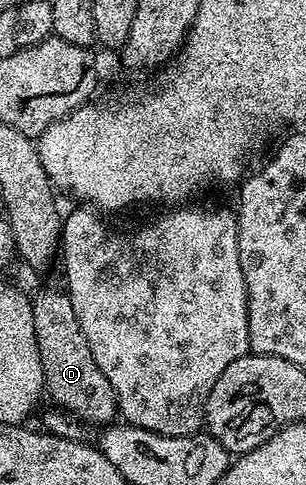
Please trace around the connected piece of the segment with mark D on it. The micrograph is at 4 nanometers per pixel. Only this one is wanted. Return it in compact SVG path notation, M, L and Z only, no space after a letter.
M47 285L32 296L33 329L41 355L44 388L58 408L75 414L86 424L110 424L117 415L115 392L86 342L81 323L74 314L71 297L62 286Z

